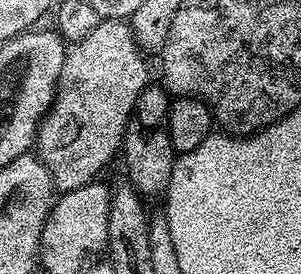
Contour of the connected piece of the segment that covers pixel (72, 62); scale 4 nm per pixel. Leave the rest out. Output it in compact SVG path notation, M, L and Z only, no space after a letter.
M104 20L81 42L70 45L67 57L61 66L59 83L55 89L55 102L43 121L39 124L39 133L35 135L34 151L43 165L51 171L51 179L55 181L60 193L77 190L81 186L92 183L95 176L111 159L120 155L123 147L123 135L127 123L131 121L131 112L135 108L137 98L149 86L147 80L147 60L142 48L135 40L135 35L127 20Z

